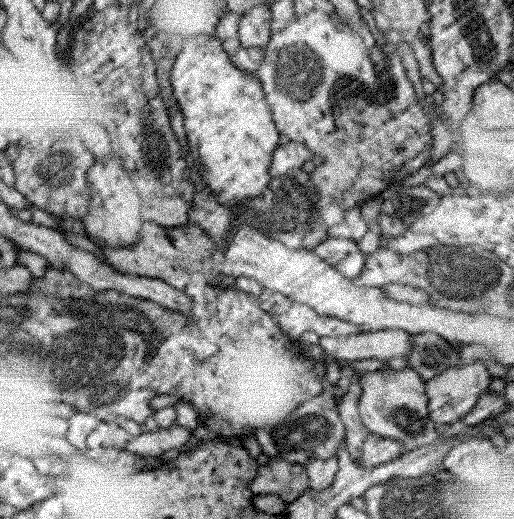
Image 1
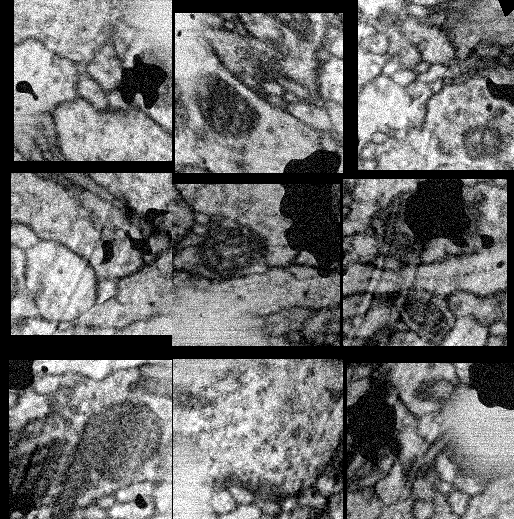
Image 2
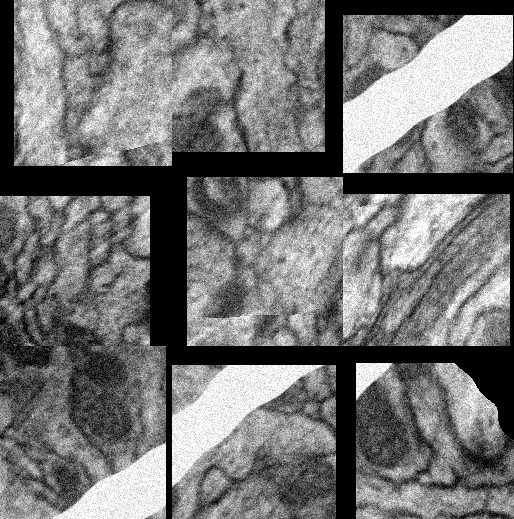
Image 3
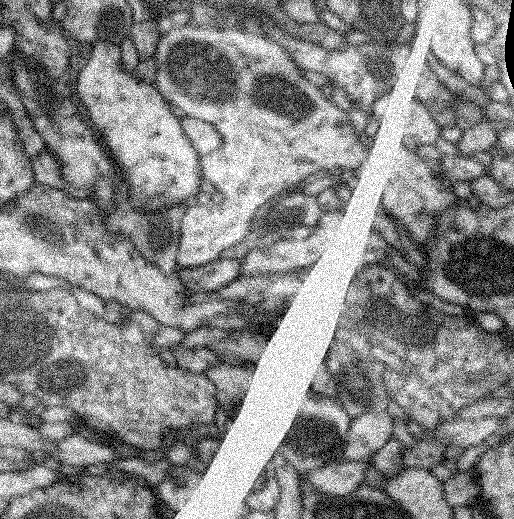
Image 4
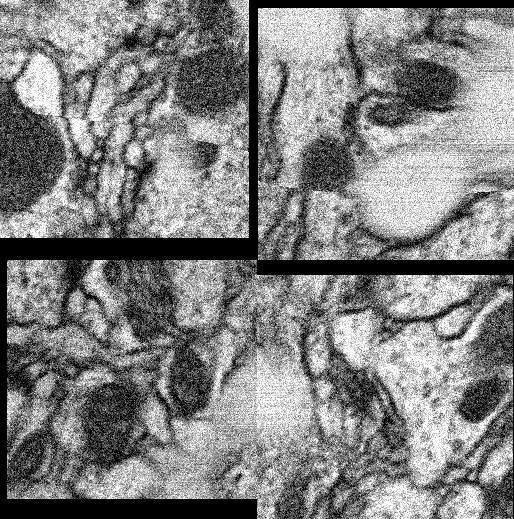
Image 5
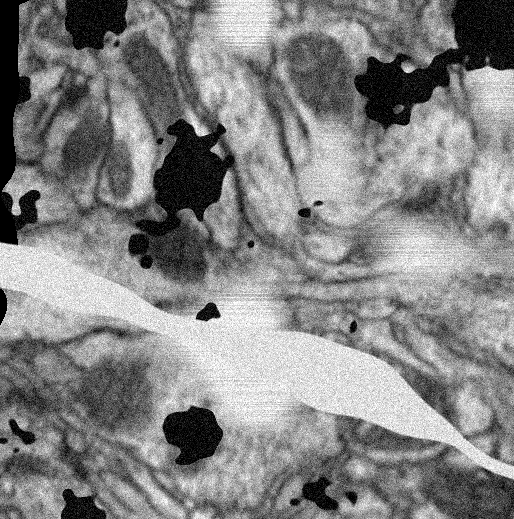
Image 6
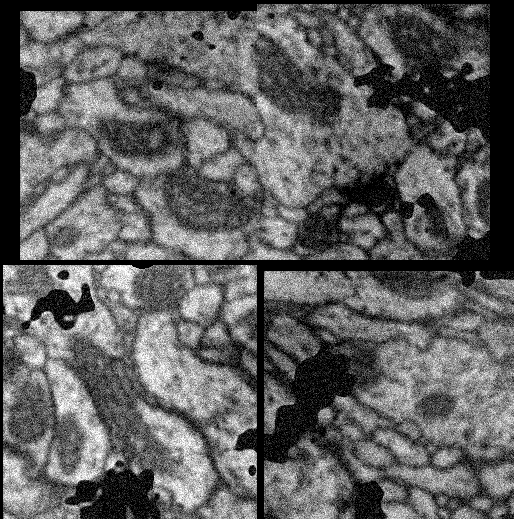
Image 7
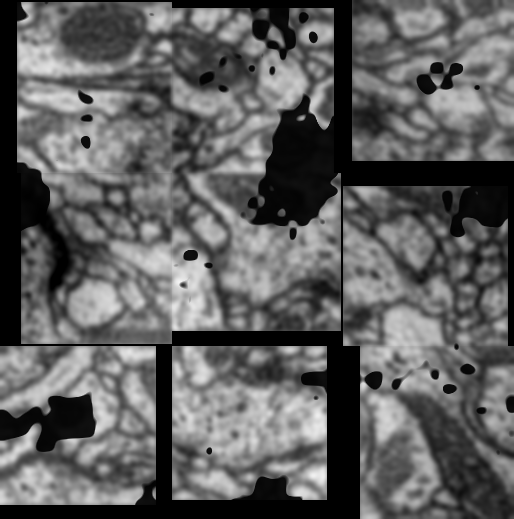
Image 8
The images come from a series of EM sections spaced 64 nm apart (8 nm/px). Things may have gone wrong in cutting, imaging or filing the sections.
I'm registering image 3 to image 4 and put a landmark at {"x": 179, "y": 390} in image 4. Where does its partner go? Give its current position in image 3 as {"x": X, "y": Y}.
{"x": 141, "y": 37}

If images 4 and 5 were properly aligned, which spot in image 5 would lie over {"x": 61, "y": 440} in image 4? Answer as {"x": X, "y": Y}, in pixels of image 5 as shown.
{"x": 124, "y": 158}

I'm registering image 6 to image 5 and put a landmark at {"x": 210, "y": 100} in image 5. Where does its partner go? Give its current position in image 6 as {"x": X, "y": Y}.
{"x": 139, "y": 396}

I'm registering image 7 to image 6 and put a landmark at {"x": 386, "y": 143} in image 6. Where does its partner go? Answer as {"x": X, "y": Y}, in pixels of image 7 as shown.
{"x": 332, "y": 126}

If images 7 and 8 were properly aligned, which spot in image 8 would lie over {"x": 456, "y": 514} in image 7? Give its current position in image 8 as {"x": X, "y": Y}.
{"x": 157, "y": 295}

